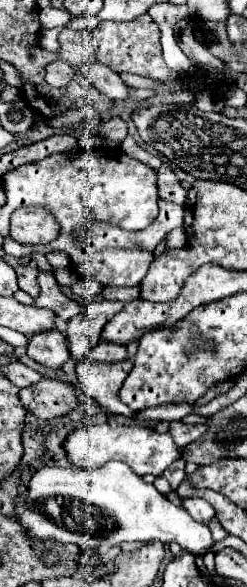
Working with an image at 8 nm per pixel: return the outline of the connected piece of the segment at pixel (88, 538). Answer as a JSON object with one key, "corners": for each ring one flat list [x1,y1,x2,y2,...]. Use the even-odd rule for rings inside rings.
{"corners":[[116,460,98,470,40,468,32,476,26,494,16,498,16,516,32,540,54,538,78,544,80,548,102,544,110,548,134,540,160,540,162,544,178,542,184,552,202,558,216,544,206,524,196,522,184,508,172,504,152,484,134,474,130,466],[50,494,56,494,56,498]]}

